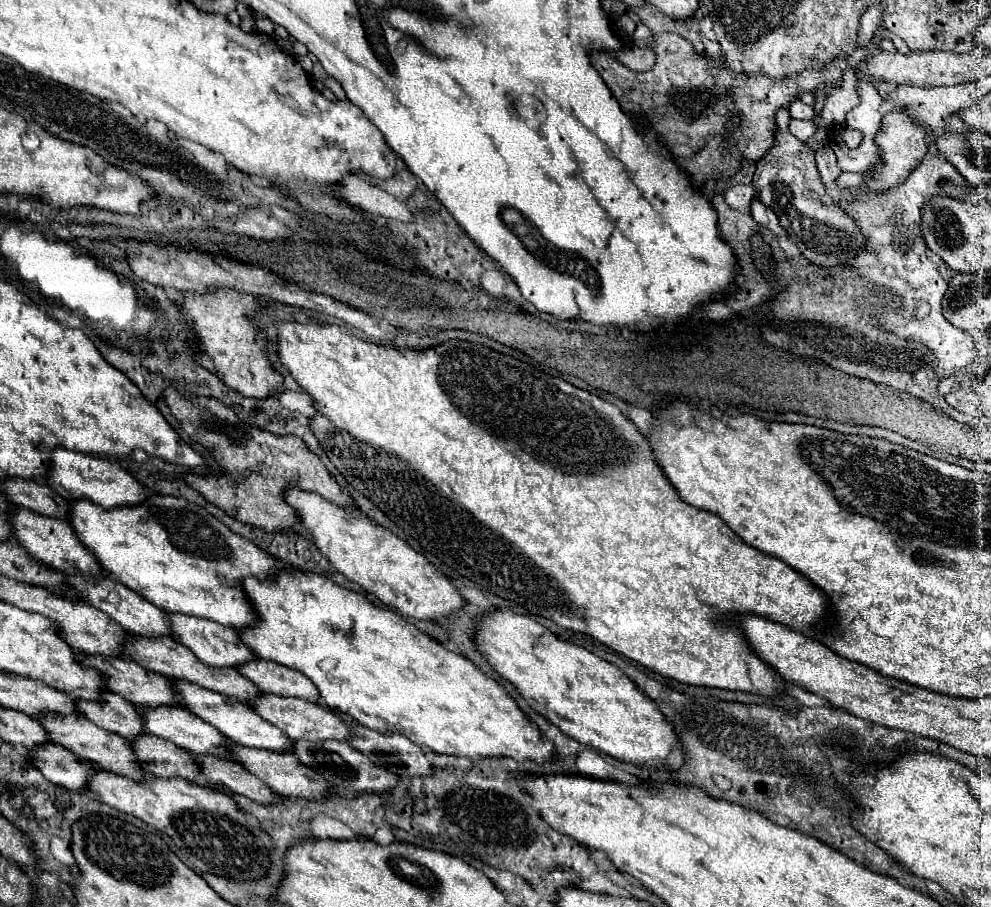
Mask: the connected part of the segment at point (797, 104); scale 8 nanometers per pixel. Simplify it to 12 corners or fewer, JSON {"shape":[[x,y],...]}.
{"shape":[[800,99],[792,101],[792,119],[812,119],[814,109]]}

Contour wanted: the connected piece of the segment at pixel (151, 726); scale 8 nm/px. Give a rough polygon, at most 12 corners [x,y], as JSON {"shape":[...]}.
{"shape":[[176,705],[138,707],[144,731],[194,755],[228,757],[212,725]]}

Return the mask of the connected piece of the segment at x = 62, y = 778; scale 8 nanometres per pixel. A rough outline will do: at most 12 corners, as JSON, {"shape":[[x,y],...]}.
{"shape":[[60,745],[30,751],[52,783],[84,791],[92,765]]}

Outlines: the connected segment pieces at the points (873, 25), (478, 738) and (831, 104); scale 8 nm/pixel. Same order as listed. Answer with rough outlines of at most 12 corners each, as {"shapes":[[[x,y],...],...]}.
{"shapes":[[[884,5],[868,7],[860,19],[858,47],[884,25]],[[324,575],[246,577],[248,649],[436,753],[544,763],[494,679]],[[856,71],[844,75],[842,87],[828,95],[816,125],[844,123],[860,103]]]}

